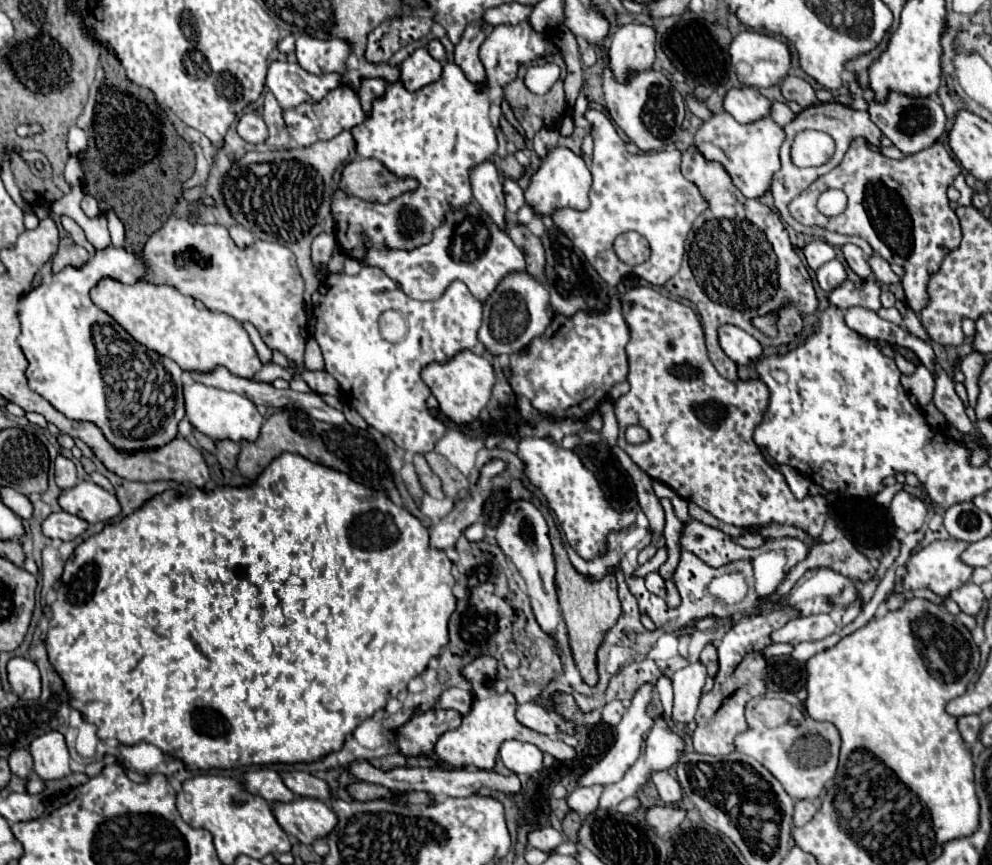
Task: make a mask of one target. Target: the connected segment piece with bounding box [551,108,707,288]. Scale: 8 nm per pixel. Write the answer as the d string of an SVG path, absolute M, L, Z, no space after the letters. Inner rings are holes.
M589 108L585 118L593 122L591 136L595 140L591 162L593 186L589 190L591 206L587 210L557 208L553 210L551 218L611 288L615 288L623 276L631 272L645 278L653 286L663 286L681 266L685 238L695 218L707 210L705 198L701 198L701 192L693 182L683 178L679 168L681 152L677 148L631 154L625 150L625 142L615 132L615 126L607 116ZM627 230L643 234L651 246L651 258L641 266L627 266L613 252L613 240Z

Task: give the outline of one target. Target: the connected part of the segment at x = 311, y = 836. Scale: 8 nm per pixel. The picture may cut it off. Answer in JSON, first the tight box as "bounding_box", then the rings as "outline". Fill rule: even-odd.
{"bounding_box":[273,796,337,844],"outline":[[[295,796],[291,802],[275,802],[273,816],[287,834],[293,834],[303,844],[325,838],[337,824],[333,810],[317,798]]]}

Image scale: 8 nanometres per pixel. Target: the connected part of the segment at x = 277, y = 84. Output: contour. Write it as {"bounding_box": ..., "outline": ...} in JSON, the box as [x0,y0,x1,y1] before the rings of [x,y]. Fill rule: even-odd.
{"bounding_box":[267,60,341,108],"outline":[[[269,60],[267,66],[267,88],[283,108],[293,108],[301,102],[319,102],[341,82],[339,74],[315,76],[289,60]]]}

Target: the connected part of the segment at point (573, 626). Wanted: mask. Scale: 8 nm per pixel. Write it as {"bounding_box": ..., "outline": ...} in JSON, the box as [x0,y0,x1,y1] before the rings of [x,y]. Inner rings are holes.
{"bounding_box":[549,518,621,684],"outline":[[[549,518],[549,534],[551,534],[555,566],[557,566],[555,588],[557,588],[559,606],[563,610],[563,618],[567,624],[573,658],[581,672],[581,678],[587,684],[595,684],[597,682],[597,670],[595,670],[597,646],[603,640],[603,634],[617,622],[617,618],[621,614],[621,604],[617,598],[617,580],[613,578],[613,570],[609,570],[609,574],[605,574],[605,578],[601,578],[601,582],[589,582],[589,578],[585,578],[585,574],[577,574],[577,570],[573,570],[573,564],[569,562],[563,542],[561,542],[561,534],[551,518]]]}

